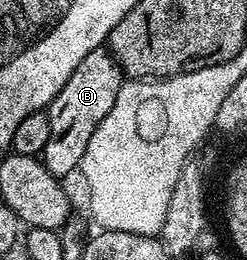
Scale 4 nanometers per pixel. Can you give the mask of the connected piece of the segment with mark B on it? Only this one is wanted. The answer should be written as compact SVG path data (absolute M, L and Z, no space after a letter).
M105 47L92 50L92 54L88 54L80 66L76 66L72 78L64 82L64 90L56 94L48 109L48 127L52 130L48 134L48 146L44 146L40 159L51 174L65 178L79 171L84 150L88 150L88 141L92 139L96 126L104 122L108 110L116 106L116 94L120 94L123 83L122 67Z

